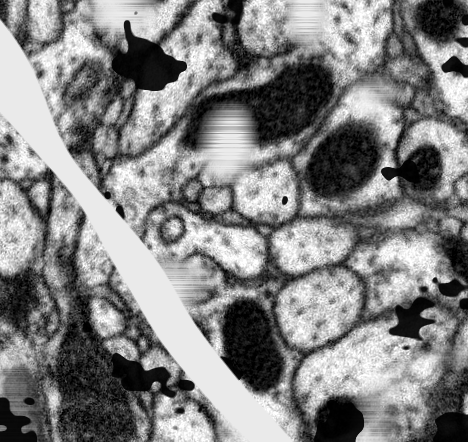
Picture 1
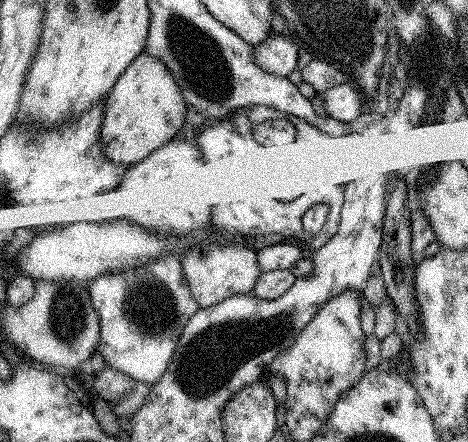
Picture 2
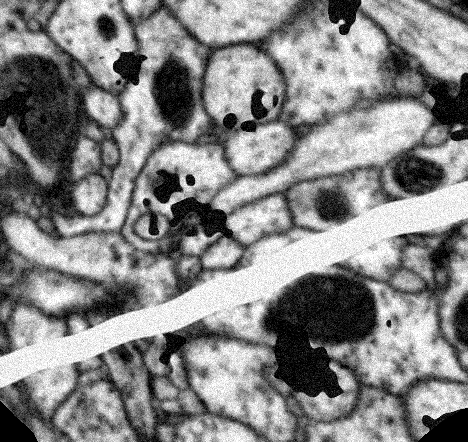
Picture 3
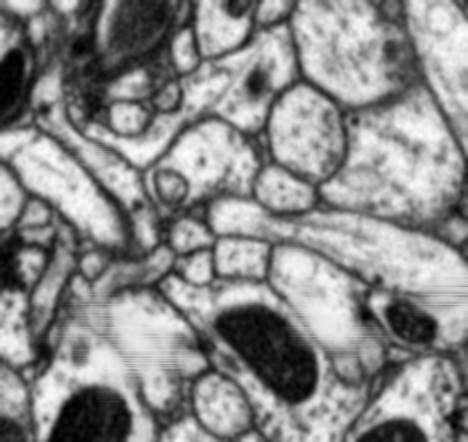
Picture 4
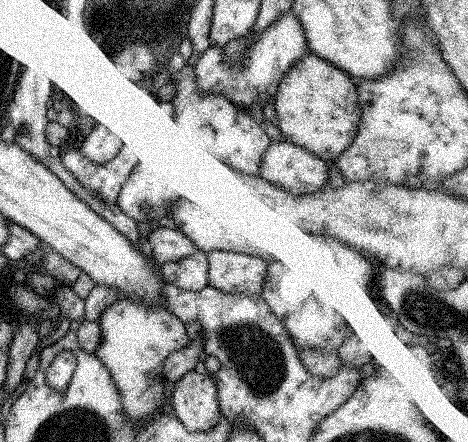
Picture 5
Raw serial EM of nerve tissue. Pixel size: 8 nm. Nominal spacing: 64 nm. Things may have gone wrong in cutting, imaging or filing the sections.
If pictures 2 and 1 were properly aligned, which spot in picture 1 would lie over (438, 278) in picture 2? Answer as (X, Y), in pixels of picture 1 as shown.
(21, 158)

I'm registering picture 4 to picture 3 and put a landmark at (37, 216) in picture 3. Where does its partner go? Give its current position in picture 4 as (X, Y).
(70, 104)

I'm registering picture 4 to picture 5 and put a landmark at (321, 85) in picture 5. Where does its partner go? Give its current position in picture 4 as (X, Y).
(307, 107)

